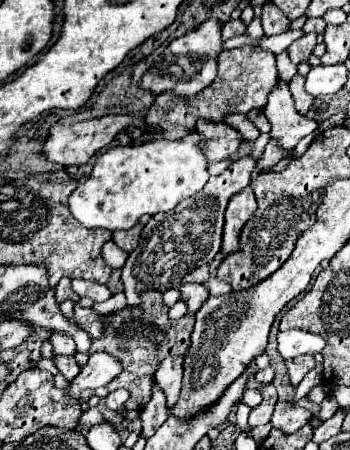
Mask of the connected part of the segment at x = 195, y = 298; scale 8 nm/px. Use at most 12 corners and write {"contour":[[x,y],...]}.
{"contour":[[187,283],[181,287],[183,301],[191,313],[207,301],[205,285]]}

